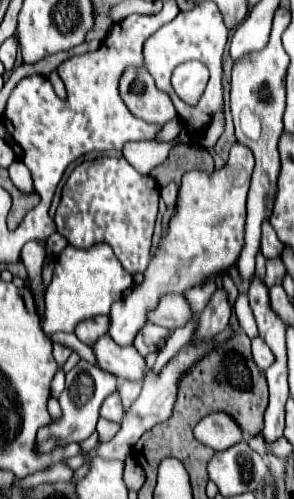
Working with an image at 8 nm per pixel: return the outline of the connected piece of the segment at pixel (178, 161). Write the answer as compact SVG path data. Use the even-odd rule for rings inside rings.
M176 145L172 151L170 151L170 157L158 165L150 175L160 183L160 185L168 185L170 181L176 181L180 183L182 175L186 171L192 171L192 169L198 169L198 171L206 171L206 173L212 173L214 171L214 161L212 161L212 155L206 151L206 149L196 149L192 145Z

